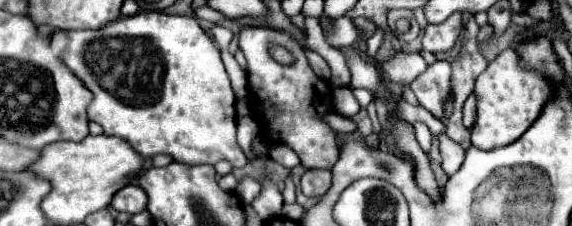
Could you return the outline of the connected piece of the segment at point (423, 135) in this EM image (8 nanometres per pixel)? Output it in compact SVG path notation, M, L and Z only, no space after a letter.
M415 123L413 127L415 127L415 139L417 139L417 143L421 145L421 149L423 149L425 153L429 153L429 149L431 149L431 141L433 141L431 131L429 131L427 125L423 125L423 123Z

